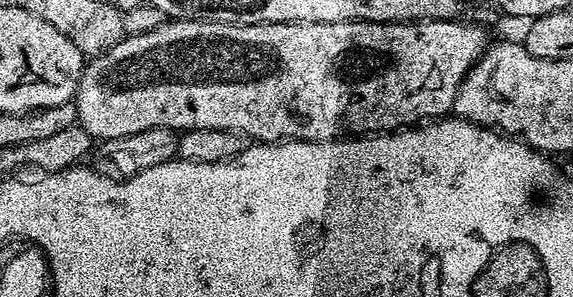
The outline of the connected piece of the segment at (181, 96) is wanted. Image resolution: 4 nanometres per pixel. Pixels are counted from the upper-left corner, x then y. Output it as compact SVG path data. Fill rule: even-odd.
M168 19L161 26L149 30L145 34L136 36L124 35L123 39L115 43L108 52L102 52L99 56L92 56L83 65L83 72L79 75L79 85L75 87L73 97L73 107L75 109L75 119L84 130L96 141L102 142L113 138L125 138L129 134L141 134L141 130L150 128L169 128L178 130L180 133L189 130L229 130L238 132L244 137L255 142L278 142L280 140L333 140L336 137L343 138L348 134L378 134L380 132L393 132L402 129L404 126L414 126L420 122L426 122L436 118L443 118L455 107L455 95L461 86L463 77L467 71L474 66L476 60L482 55L484 48L489 43L489 37L482 32L475 24L459 24L458 19L453 20L421 20L418 22L404 22L402 24L370 24L364 20L350 20L349 22L313 22L312 24L222 24L216 20L172 20Z

